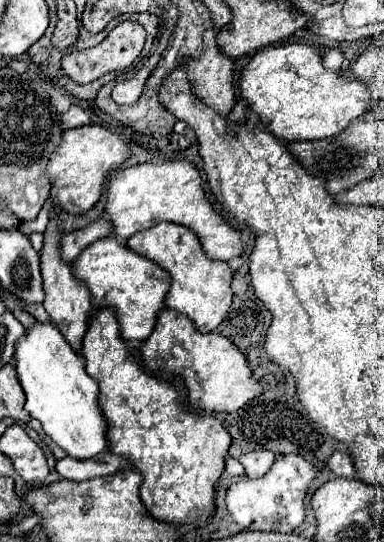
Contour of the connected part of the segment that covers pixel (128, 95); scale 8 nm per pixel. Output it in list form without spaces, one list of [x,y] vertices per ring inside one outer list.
[[[143,67],[143,81],[141,79],[131,79],[131,81],[115,85],[113,101],[119,103],[119,105],[133,105],[133,103],[137,103],[137,99],[143,93],[143,87],[145,87],[145,81],[147,81],[149,73],[151,73],[149,67]]]

